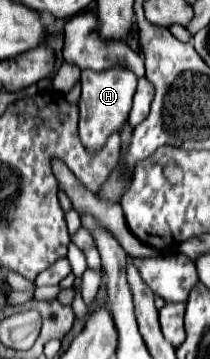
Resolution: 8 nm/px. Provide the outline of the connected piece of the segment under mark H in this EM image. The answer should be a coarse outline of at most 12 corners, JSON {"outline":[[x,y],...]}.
{"outline":[[82,71],[80,139],[98,151],[120,133],[138,77]]}

